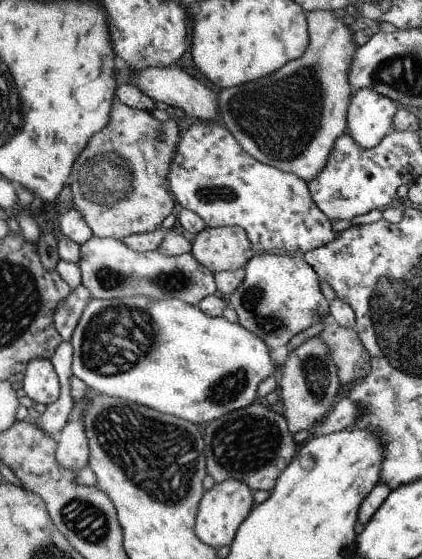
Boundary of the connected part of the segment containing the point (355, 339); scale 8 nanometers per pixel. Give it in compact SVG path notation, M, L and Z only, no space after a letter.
M329 315L324 329L318 335L331 351L333 363L337 368L340 385L351 383L369 375L371 357L363 347L359 334L354 329L341 327L334 317Z

